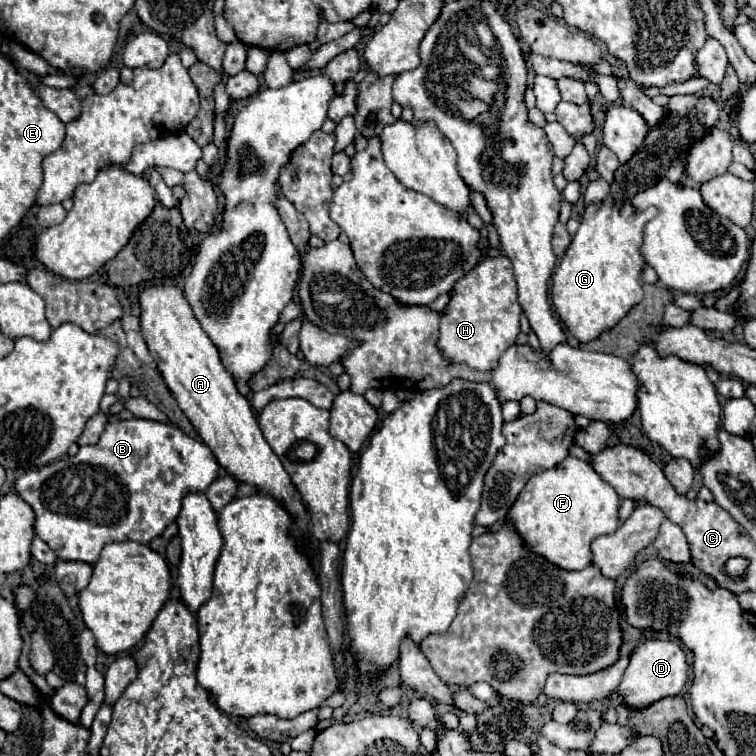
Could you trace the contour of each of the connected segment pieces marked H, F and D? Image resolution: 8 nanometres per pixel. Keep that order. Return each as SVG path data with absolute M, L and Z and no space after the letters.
M507 256L485 258L467 276L459 278L447 306L441 312L437 348L451 364L467 364L473 370L487 372L499 366L499 356L517 340L521 306L517 302L517 282Z
M567 456L555 468L535 474L509 510L523 542L563 570L583 570L593 562L591 542L619 528L617 492L583 460Z
M673 640L645 642L631 656L631 662L619 684L619 694L625 704L631 704L631 708L645 708L647 704L661 700L663 696L677 696L689 678L687 670L689 670L689 664L687 664L685 652L677 642Z

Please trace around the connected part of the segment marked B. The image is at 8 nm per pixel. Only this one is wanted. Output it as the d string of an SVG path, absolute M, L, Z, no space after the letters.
M131 418L107 422L97 444L83 446L75 456L63 456L39 470L25 472L17 478L15 488L35 510L35 534L41 536L61 560L95 564L105 544L127 540L149 544L155 536L161 536L167 524L177 518L181 498L187 492L205 492L221 472L215 454L205 442L193 440L179 428L163 422Z

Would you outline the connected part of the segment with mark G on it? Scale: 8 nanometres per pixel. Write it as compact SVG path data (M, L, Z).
M703 92L671 96L665 108L667 116L661 124L649 126L643 150L617 168L609 196L585 206L579 230L553 274L553 306L579 342L589 342L601 332L611 330L643 300L639 276L643 274L645 258L639 248L643 244L645 224L657 214L657 210L635 210L633 196L655 186L659 180L669 180L681 186L685 182L689 148L715 128L721 114L717 100Z

